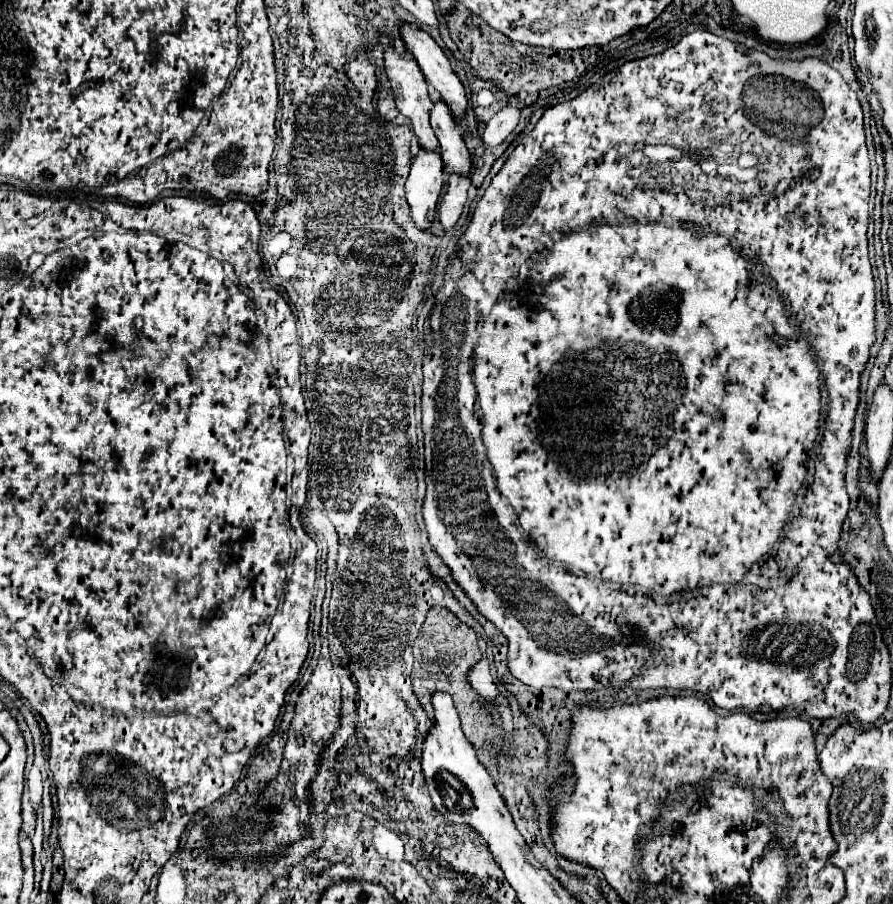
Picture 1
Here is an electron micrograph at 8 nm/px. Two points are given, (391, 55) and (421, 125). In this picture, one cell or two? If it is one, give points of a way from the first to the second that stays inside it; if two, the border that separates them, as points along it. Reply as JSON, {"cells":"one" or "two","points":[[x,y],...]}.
{"cells":"one","points":[[411,92]]}

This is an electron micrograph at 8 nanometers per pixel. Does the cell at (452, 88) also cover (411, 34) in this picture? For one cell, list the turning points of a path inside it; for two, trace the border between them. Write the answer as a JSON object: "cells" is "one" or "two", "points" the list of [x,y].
{"cells":"one","points":[[447,79]]}

